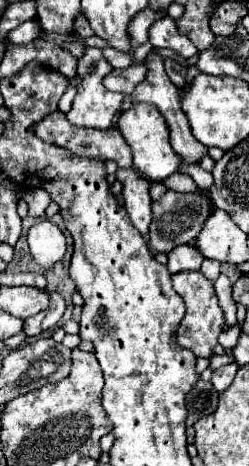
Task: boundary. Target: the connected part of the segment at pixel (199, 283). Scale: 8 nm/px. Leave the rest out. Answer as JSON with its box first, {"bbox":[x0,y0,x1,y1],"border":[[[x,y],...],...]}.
{"bbox":[173,271,225,357],"border":[[[181,271],[173,275],[173,287],[183,297],[185,309],[187,309],[177,329],[177,343],[193,351],[195,357],[211,357],[217,345],[217,337],[225,327],[225,315],[223,315],[223,309],[219,307],[213,285],[203,277],[201,271]]]}

